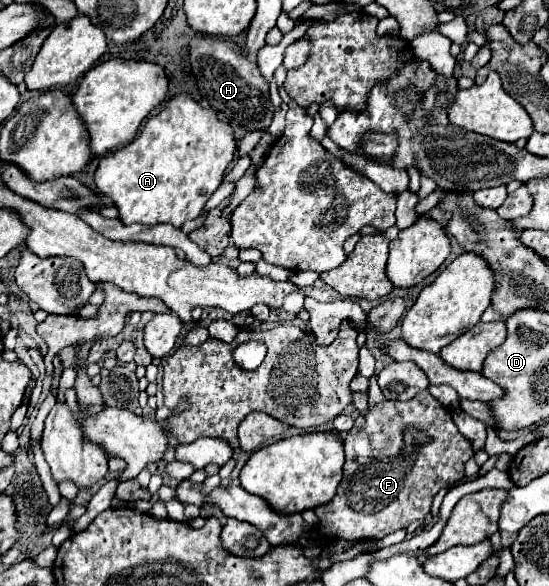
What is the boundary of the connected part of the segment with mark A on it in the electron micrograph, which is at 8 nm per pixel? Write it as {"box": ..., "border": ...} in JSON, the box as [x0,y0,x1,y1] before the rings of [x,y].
{"box":[95,95,235,227],"border":[[[177,95],[169,101],[169,105],[155,117],[151,117],[141,133],[125,147],[109,153],[101,159],[95,171],[95,185],[99,193],[109,197],[119,211],[119,219],[125,225],[141,223],[141,225],[157,225],[157,223],[171,223],[181,227],[185,221],[199,217],[207,199],[223,181],[223,171],[233,159],[235,151],[235,137],[229,123],[217,119],[215,111],[203,109],[197,101],[189,95]]]}

